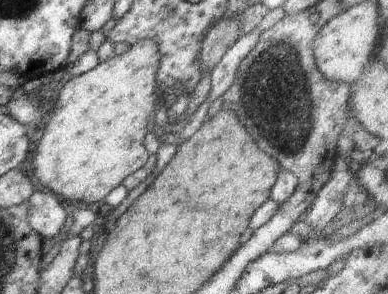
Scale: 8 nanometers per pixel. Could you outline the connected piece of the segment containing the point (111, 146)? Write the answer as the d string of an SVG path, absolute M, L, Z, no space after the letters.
M153 40L135 42L127 52L99 62L93 70L71 78L56 98L54 113L48 117L46 129L32 146L33 174L46 190L52 191L65 203L94 204L131 174L145 166L149 158L143 139L149 132L149 117L157 111L159 95L156 82L161 54Z

